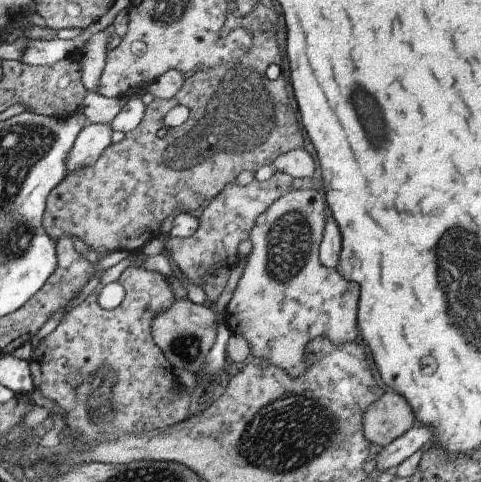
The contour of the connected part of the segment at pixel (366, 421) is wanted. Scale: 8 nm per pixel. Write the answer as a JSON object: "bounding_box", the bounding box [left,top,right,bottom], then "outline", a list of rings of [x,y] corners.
{"bounding_box":[361,392,417,446],"outline":[[[385,392],[365,410],[361,426],[364,437],[375,446],[386,444],[417,424],[409,405],[399,394]]]}

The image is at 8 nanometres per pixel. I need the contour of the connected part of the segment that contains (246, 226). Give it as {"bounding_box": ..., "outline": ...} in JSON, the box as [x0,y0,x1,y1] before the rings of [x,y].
{"bounding_box":[100,171,293,306],"outline":[[[274,171],[267,180],[252,179],[245,185],[237,185],[228,182],[219,193],[208,203],[201,215],[198,217],[198,227],[195,232],[187,238],[171,236],[165,244],[161,244],[156,237],[150,238],[142,248],[132,251],[128,257],[120,260],[109,268],[100,278],[102,285],[117,280],[117,277],[127,267],[141,266],[145,256],[156,255],[160,250],[166,248],[170,258],[177,264],[184,278],[195,286],[199,286],[205,293],[207,303],[213,306],[225,285],[229,271],[238,262],[237,245],[248,238],[251,225],[257,215],[260,215],[276,198],[292,188],[293,179],[284,172]]]}

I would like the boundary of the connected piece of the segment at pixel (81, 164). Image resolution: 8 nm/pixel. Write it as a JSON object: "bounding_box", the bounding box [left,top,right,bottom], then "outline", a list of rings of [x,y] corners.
{"bounding_box":[65,123,112,175],"outline":[[[106,123],[86,124],[73,141],[65,159],[65,172],[68,175],[74,170],[91,166],[103,149],[111,144],[112,130]]]}

